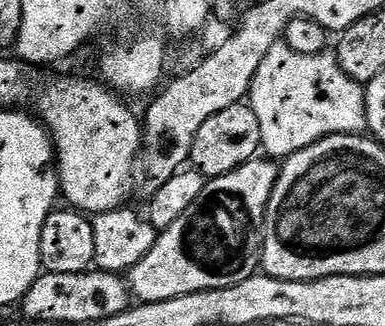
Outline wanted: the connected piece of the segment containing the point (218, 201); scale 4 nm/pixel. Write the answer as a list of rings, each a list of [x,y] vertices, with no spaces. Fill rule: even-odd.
[[[268,157],[248,159],[239,169],[206,182],[199,197],[167,230],[158,234],[155,245],[139,265],[127,273],[134,300],[158,303],[200,291],[218,291],[239,285],[258,274],[262,266],[261,250],[265,247],[265,210],[277,184],[278,164]]]

